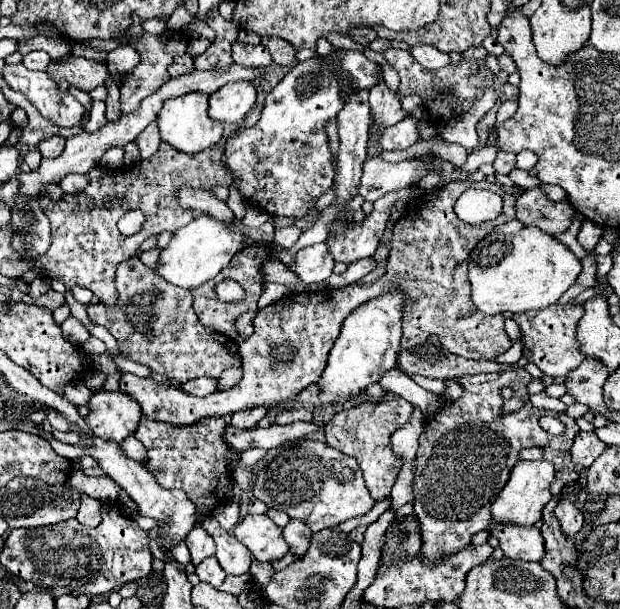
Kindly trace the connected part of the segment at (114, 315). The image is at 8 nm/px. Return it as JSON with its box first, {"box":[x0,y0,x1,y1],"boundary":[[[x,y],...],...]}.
{"box":[87,257,241,383],"boundary":[[[137,257],[119,263],[115,283],[119,289],[117,303],[113,307],[89,305],[87,313],[93,323],[109,329],[125,357],[179,383],[197,377],[217,379],[227,367],[241,367],[233,339],[199,323],[189,291],[155,277],[155,273],[151,273]]]}

